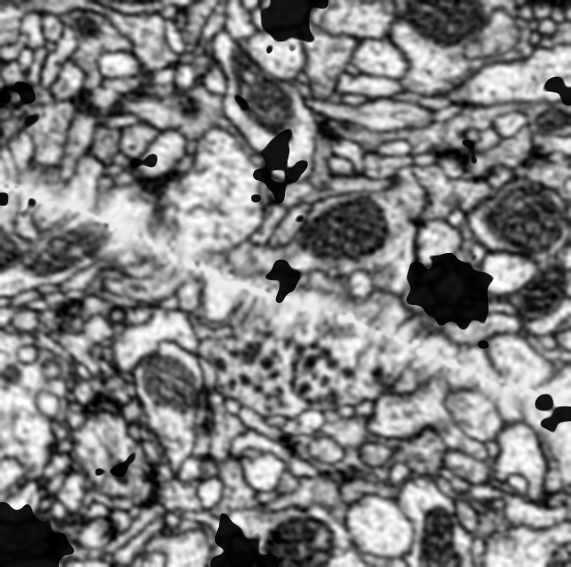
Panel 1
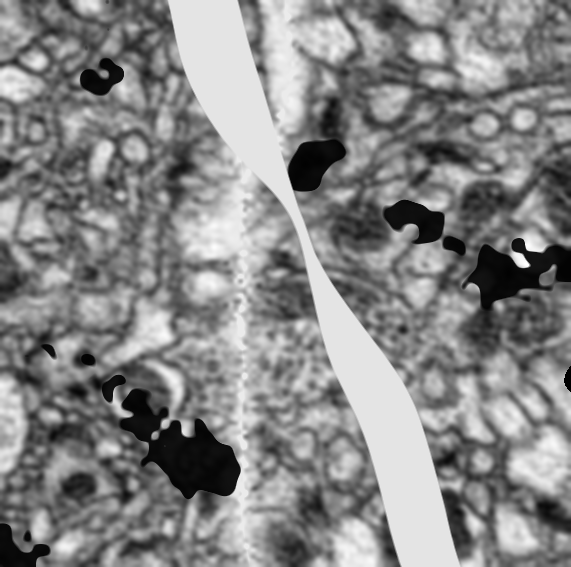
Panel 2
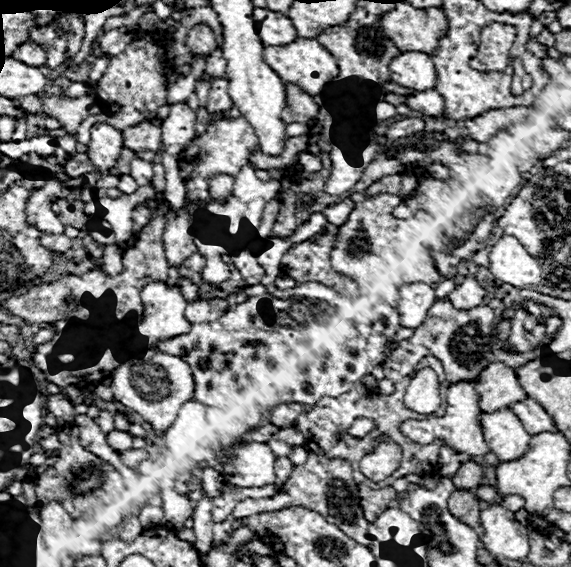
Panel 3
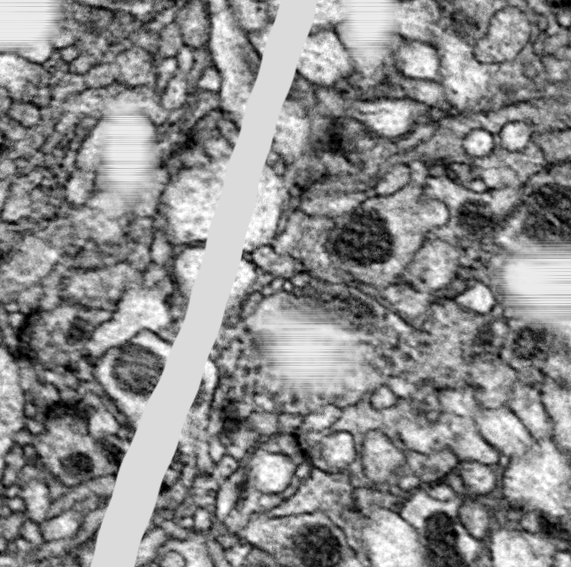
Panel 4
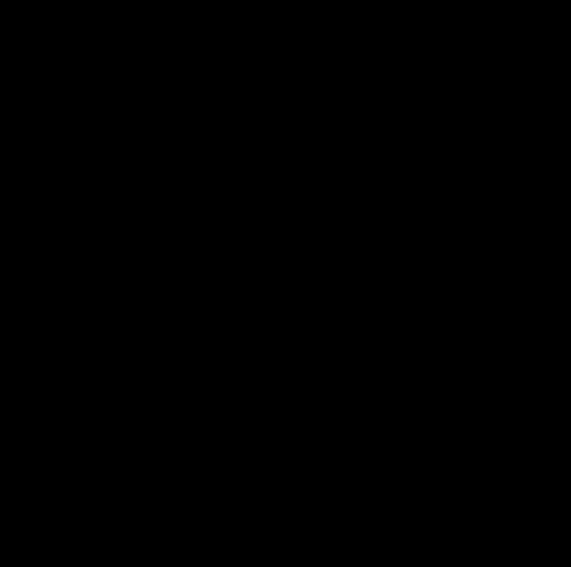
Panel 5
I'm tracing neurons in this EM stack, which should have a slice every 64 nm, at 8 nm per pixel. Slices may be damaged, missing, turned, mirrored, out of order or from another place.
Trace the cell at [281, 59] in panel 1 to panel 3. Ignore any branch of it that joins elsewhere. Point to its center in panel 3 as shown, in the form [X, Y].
[304, 63]

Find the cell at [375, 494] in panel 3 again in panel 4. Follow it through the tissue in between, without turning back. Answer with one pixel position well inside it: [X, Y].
[366, 499]

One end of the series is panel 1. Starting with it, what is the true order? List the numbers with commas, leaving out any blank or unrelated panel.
1, 4, 2, 3

